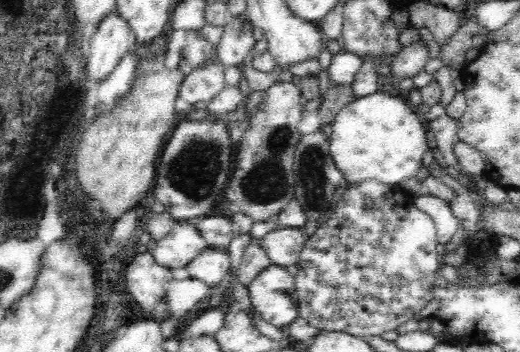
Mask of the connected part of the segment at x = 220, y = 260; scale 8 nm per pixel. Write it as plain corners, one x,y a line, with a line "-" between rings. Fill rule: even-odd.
205,247
187,265
187,270
193,279
200,279
209,287
215,287
226,277
230,264
231,256
228,250

